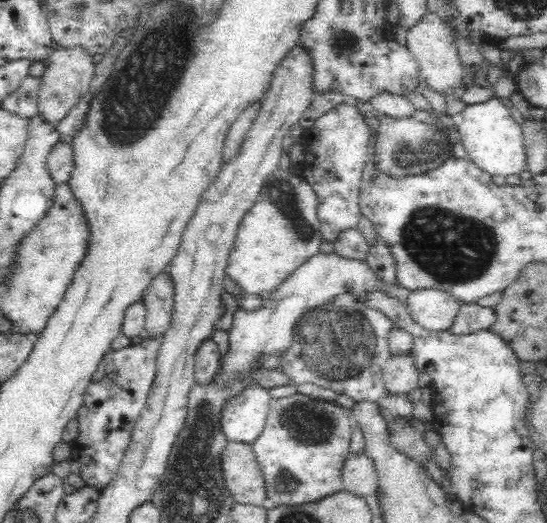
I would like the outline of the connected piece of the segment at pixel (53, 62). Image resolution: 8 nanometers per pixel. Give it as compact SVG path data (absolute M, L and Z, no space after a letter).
M81 46L63 47L52 50L52 53L44 60L46 70L40 79L38 113L57 128L59 121L62 121L67 113L74 107L77 101L88 95L90 84L93 79L95 63L89 51Z

